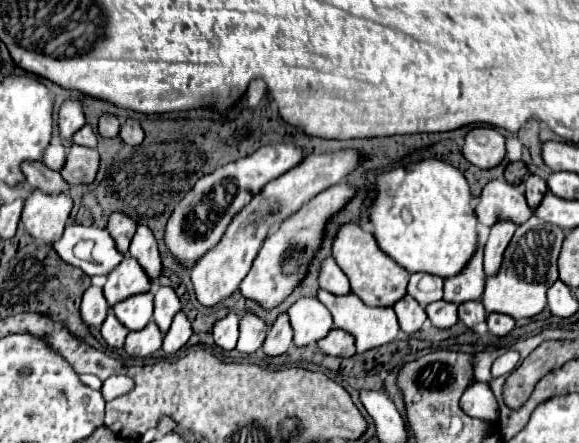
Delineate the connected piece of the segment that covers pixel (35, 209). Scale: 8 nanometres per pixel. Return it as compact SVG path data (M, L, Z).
M33 190L33 194L25 200L21 222L35 240L53 244L53 240L61 238L61 232L67 226L71 206L73 202L69 194L45 194Z

